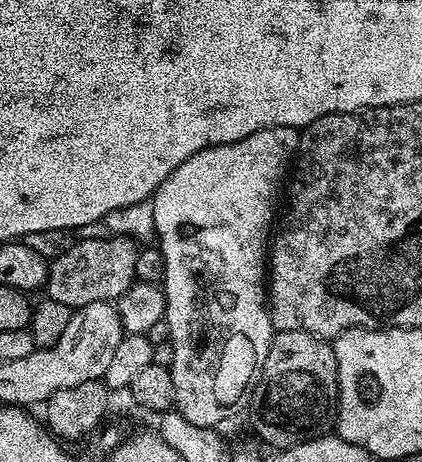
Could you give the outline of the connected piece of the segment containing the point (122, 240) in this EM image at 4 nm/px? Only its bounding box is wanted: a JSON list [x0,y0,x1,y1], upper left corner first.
[45,235,140,309]

